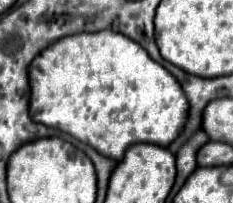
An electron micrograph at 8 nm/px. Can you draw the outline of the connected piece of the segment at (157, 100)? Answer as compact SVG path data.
M114 30L80 32L52 42L30 62L28 78L30 116L34 122L58 128L116 162L124 156L126 148L136 142L168 146L178 136L180 122L184 122L184 106L188 106L180 84L170 72L154 62L138 42Z

